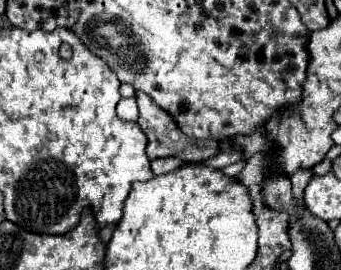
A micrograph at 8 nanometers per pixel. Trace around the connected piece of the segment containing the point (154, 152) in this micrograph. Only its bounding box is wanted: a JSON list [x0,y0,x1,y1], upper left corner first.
[135,91,219,163]

